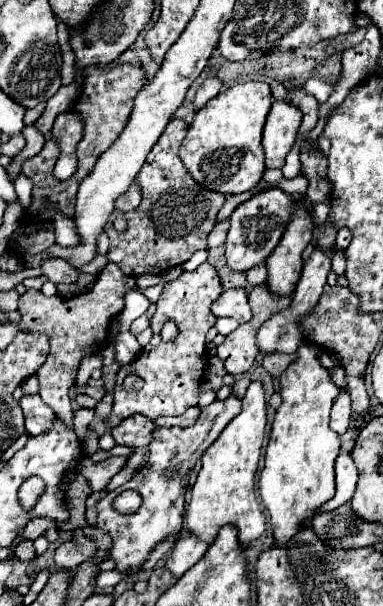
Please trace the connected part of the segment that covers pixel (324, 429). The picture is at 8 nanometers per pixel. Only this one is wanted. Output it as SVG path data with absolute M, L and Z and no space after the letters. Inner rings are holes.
M298 347L298 361L292 363L280 377L282 405L272 423L270 443L266 447L266 461L260 473L260 495L270 513L272 533L276 545L286 545L336 493L334 461L340 451L340 435L328 427L330 409L340 393L332 383L328 369L324 369L310 347Z

